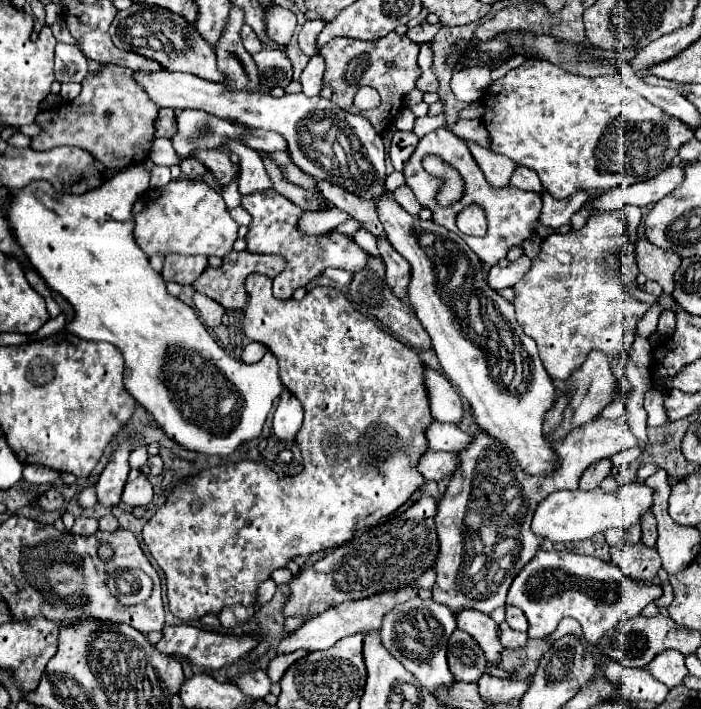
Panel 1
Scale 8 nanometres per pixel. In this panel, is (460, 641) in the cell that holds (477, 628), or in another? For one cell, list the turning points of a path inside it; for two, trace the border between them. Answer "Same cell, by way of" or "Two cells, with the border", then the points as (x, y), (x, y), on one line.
Two cells, with the border (456, 628), (465, 631), (465, 633), (471, 635), (479, 643), (489, 665)

